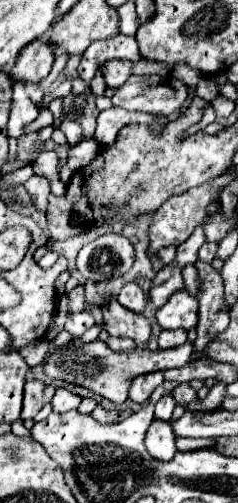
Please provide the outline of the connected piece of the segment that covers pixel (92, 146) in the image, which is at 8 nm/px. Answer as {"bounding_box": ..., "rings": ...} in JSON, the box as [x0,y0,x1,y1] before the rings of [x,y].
{"bounding_box":[66,140,100,170],"rings":[[[82,140],[78,146],[70,148],[70,156],[66,160],[66,164],[72,170],[80,170],[84,168],[90,160],[94,160],[100,152],[100,144],[96,140]]]}

